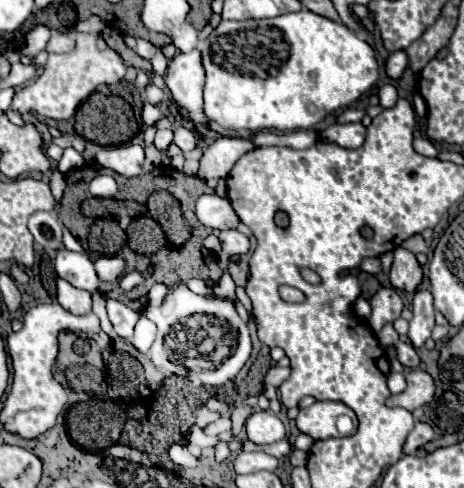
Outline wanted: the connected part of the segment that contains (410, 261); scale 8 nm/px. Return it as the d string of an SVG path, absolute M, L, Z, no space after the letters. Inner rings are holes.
M404 248L394 250L394 262L390 270L390 282L394 288L414 292L422 282L422 270L416 256Z

